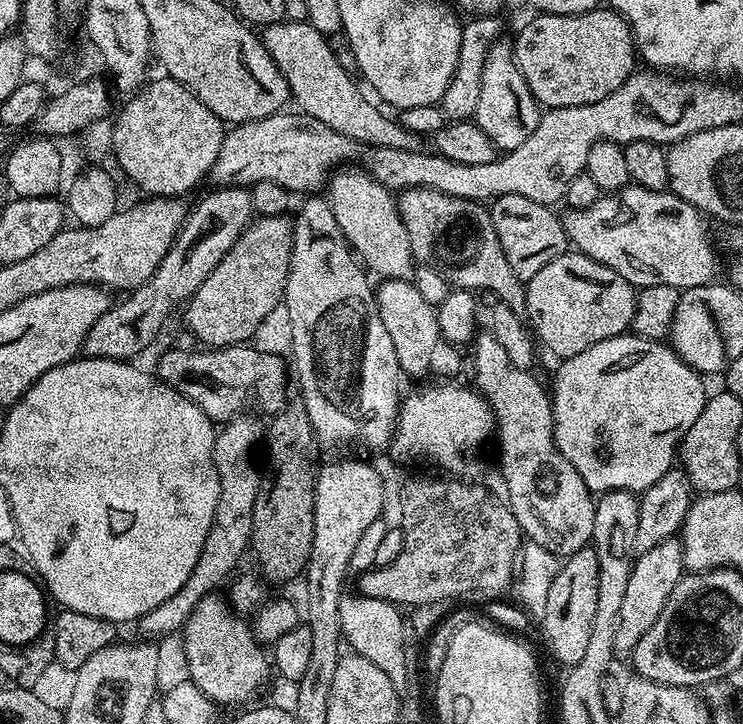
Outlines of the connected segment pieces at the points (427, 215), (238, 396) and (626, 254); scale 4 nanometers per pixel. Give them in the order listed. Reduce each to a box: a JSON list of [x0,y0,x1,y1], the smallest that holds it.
[[397,187,527,319],[154,342,290,422],[562,183,720,290]]

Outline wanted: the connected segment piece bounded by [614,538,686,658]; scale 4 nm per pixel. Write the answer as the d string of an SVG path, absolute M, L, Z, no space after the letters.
M673 538L666 542L658 542L650 550L639 553L636 564L630 570L630 582L626 582L626 594L622 601L622 610L618 613L618 635L614 638L616 656L631 657L638 642L646 634L666 605L670 592L674 590L680 579L685 576L684 547L679 539Z

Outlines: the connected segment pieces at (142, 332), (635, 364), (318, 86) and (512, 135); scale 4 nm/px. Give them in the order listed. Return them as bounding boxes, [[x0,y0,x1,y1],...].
[[83,186,253,361],[550,334,706,494],[260,20,425,152],[474,42,542,153]]

